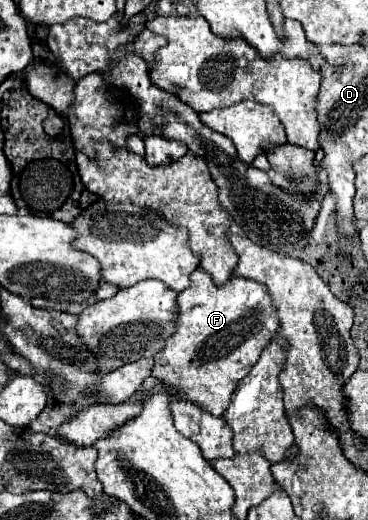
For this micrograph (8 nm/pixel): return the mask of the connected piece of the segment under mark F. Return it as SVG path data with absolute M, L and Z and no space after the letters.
M196 269L190 275L190 287L178 293L178 313L174 327L176 331L164 341L164 347L154 355L152 375L176 389L182 399L206 409L214 417L220 417L226 411L238 381L244 379L246 373L250 373L260 353L274 337L274 331L278 331L278 319L274 315L270 293L260 283L230 277L226 285L216 287L204 271Z

